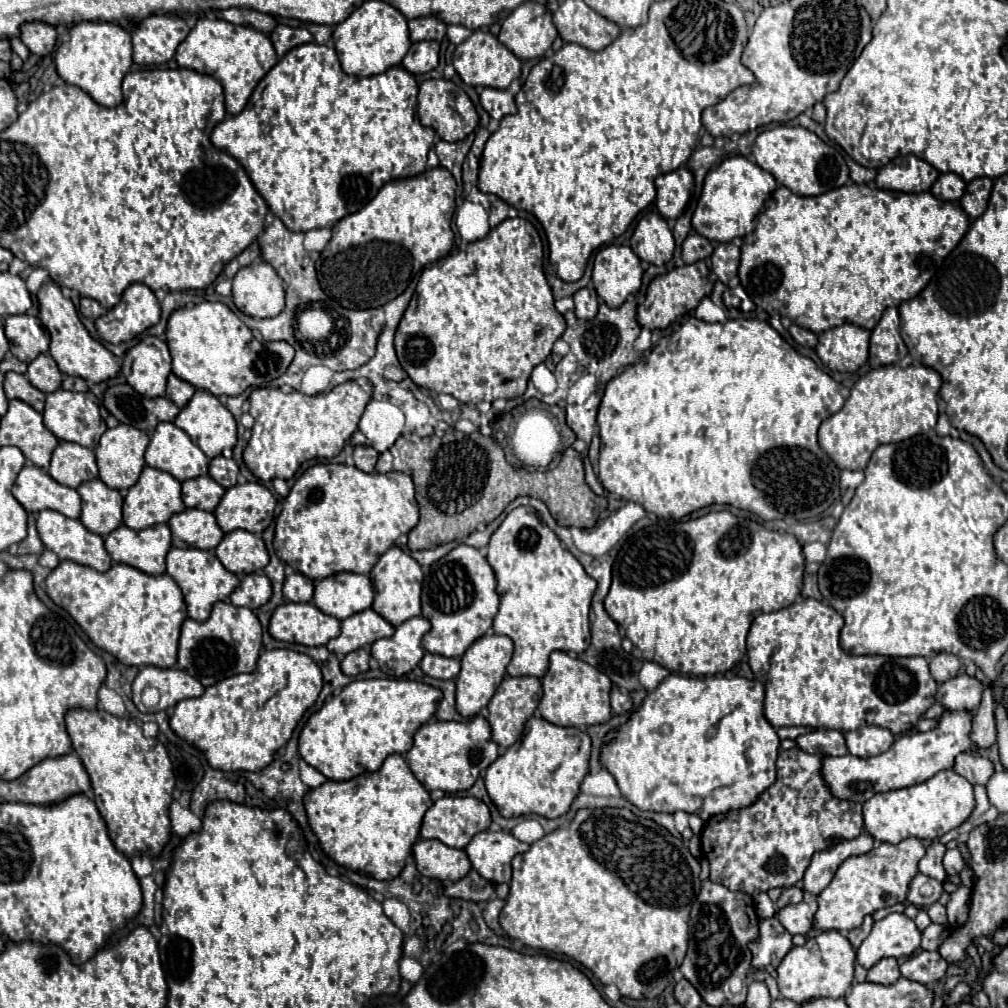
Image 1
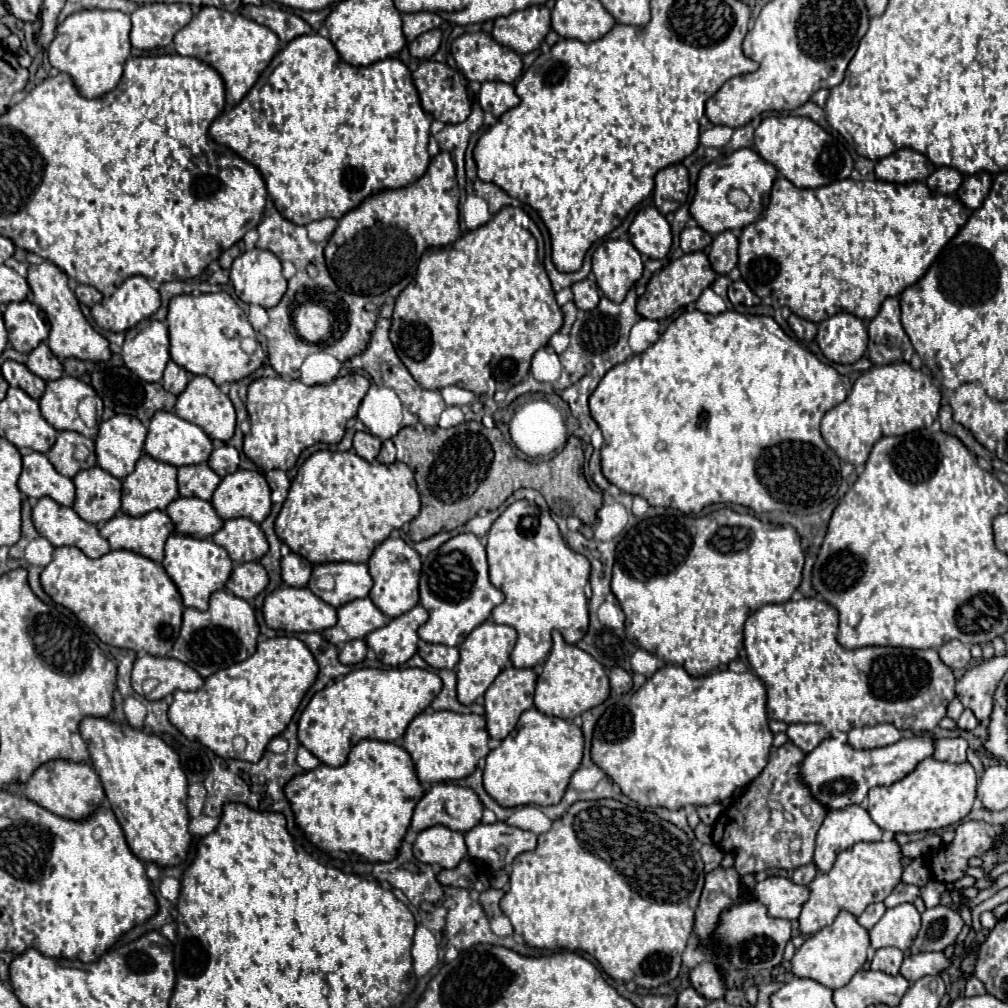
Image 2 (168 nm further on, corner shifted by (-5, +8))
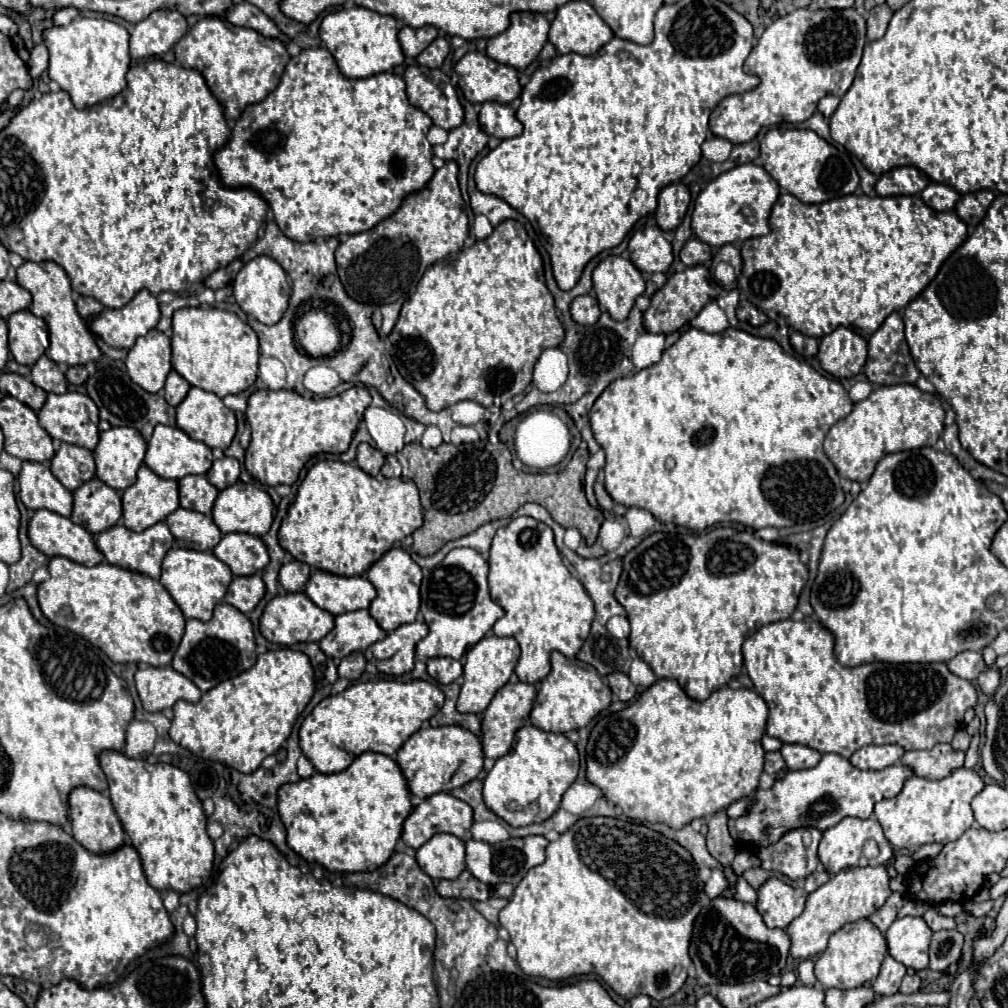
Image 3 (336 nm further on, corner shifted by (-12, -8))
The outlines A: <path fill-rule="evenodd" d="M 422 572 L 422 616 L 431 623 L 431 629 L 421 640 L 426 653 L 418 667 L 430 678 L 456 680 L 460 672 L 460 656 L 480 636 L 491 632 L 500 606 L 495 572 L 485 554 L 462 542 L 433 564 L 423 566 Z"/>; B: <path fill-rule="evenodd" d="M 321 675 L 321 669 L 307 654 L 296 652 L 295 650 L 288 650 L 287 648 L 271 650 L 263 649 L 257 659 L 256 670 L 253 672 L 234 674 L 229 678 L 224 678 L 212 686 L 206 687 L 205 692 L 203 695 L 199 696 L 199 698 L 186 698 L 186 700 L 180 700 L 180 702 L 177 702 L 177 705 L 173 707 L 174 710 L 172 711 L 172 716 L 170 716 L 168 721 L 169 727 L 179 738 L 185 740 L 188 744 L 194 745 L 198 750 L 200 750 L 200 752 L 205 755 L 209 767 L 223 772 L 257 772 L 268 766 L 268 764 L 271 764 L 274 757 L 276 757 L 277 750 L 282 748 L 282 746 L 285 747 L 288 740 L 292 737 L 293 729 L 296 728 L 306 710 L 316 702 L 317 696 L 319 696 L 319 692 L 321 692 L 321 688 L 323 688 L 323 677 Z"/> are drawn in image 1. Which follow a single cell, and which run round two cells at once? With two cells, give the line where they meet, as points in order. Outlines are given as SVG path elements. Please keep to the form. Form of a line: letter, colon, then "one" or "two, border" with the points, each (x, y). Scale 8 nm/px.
A: two, border (426, 652), (443, 655), (459, 658)
B: one

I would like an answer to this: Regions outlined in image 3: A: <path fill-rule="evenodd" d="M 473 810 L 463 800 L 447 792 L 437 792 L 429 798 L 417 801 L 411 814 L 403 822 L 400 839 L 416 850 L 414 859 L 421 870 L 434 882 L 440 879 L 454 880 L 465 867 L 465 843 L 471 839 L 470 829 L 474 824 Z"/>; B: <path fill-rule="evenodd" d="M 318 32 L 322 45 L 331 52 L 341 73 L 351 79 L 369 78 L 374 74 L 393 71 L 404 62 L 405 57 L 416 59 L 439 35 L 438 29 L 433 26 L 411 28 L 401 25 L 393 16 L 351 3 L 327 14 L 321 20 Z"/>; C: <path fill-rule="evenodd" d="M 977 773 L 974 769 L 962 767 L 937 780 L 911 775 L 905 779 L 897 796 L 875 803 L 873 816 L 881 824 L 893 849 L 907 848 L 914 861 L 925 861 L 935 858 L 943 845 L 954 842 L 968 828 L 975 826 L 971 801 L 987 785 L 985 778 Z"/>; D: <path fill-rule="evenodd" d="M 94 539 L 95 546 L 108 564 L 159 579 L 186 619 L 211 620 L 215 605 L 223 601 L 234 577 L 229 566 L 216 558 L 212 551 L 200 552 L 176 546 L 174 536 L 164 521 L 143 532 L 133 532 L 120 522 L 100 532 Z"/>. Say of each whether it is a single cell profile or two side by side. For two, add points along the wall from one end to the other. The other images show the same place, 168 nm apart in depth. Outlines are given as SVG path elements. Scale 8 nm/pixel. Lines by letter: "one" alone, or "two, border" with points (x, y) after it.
A: two, border (463, 841), (452, 833), (438, 832), (433, 834), (416, 850)
B: two, border (401, 25), (397, 30), (396, 38), (404, 57)
C: two, border (942, 845), (938, 842), (927, 842), (911, 851)
D: two, border (175, 546), (162, 557), (159, 578)

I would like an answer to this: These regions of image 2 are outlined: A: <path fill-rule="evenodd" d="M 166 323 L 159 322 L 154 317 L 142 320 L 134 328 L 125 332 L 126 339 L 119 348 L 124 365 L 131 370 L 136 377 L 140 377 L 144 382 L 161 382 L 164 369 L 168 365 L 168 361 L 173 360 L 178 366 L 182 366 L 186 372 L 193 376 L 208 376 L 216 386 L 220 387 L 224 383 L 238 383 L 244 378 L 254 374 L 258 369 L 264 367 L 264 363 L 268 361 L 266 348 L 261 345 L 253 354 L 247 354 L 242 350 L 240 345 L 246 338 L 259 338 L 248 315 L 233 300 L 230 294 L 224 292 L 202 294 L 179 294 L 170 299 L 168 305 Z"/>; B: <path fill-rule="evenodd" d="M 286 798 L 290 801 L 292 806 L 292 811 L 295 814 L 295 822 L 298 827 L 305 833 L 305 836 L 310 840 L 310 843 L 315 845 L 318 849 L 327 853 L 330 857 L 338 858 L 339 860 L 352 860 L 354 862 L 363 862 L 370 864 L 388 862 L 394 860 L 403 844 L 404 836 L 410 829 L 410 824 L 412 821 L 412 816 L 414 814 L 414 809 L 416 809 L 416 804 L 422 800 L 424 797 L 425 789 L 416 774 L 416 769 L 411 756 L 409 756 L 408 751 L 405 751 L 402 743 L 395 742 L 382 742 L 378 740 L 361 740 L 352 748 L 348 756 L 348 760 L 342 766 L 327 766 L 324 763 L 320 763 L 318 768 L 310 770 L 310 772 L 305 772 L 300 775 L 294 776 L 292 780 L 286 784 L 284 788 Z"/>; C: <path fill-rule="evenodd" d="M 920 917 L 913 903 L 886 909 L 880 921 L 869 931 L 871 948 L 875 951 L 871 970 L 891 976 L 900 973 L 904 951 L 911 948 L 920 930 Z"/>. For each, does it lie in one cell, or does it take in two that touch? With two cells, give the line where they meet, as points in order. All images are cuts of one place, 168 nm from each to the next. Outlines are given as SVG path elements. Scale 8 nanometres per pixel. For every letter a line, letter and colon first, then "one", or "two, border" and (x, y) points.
A: two, border (166, 323), (169, 355), (171, 358)
B: one
C: two, border (875, 951), (880, 947), (887, 946), (897, 947), (903, 951)

